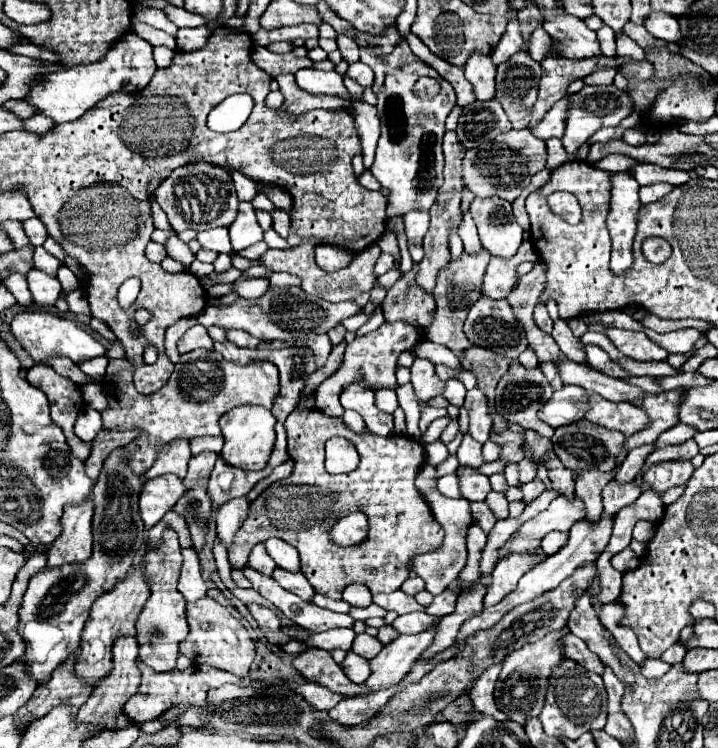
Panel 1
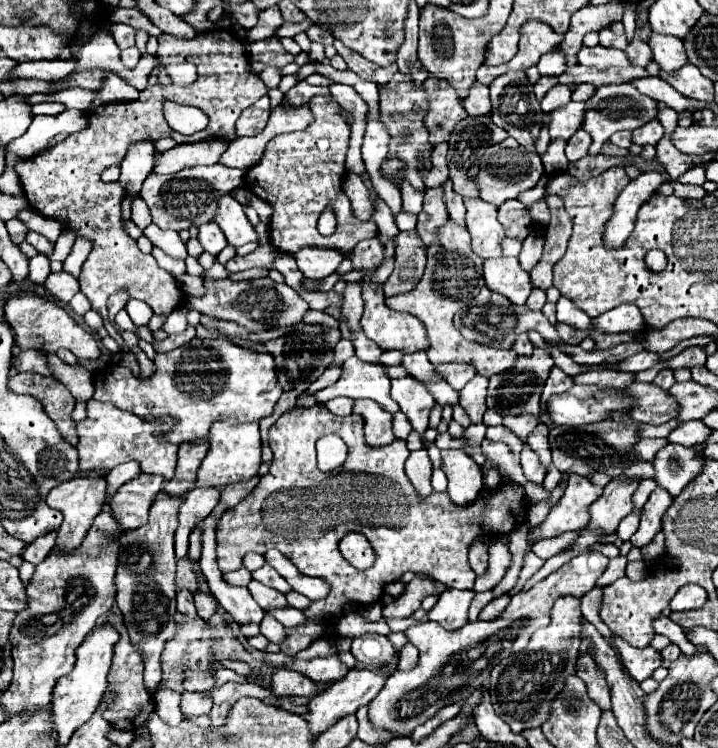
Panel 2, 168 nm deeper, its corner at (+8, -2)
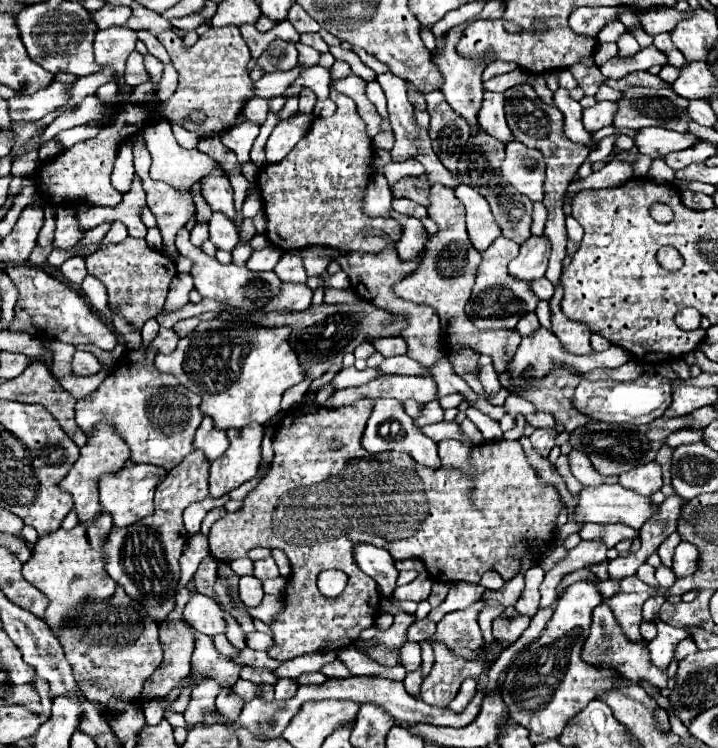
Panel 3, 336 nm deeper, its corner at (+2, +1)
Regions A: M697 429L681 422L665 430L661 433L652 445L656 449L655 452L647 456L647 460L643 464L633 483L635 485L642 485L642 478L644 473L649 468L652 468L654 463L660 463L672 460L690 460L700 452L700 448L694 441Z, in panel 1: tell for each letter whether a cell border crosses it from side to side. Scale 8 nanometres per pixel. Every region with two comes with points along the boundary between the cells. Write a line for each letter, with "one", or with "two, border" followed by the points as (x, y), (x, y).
A: two, border (693, 438), (691, 437), (682, 442), (656, 450)

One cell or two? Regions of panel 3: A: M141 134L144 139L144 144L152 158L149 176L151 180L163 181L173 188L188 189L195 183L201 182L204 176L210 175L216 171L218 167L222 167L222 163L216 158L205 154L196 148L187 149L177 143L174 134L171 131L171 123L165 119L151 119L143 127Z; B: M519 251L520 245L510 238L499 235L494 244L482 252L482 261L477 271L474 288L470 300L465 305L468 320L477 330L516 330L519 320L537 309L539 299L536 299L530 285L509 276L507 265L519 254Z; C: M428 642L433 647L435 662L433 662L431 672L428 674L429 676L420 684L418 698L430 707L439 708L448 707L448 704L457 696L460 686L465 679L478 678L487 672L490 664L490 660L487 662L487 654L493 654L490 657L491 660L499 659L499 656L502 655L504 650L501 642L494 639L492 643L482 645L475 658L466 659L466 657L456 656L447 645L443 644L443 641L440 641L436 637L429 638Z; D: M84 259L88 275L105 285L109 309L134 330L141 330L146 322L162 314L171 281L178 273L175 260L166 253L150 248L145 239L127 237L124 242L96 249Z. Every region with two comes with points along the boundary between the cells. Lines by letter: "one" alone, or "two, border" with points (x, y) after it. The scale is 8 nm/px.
A: one
B: one
C: one
D: one

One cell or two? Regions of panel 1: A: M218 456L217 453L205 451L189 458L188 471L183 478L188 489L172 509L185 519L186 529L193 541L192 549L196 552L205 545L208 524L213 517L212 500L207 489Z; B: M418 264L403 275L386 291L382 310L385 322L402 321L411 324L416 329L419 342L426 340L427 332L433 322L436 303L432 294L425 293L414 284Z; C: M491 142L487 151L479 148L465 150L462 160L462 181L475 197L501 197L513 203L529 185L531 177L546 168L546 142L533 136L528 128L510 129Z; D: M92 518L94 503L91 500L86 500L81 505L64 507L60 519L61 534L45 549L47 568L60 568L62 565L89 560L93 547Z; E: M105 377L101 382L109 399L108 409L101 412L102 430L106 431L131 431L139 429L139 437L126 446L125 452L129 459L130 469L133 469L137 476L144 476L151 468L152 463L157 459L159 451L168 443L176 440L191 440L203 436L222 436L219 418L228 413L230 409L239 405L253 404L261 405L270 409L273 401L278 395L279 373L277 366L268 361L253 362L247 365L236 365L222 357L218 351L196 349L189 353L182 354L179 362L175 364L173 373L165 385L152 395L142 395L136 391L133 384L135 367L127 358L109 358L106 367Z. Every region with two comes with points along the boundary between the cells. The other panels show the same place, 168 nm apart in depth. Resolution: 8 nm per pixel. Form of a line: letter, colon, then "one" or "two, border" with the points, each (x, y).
A: one
B: one
C: one
D: one
E: one

